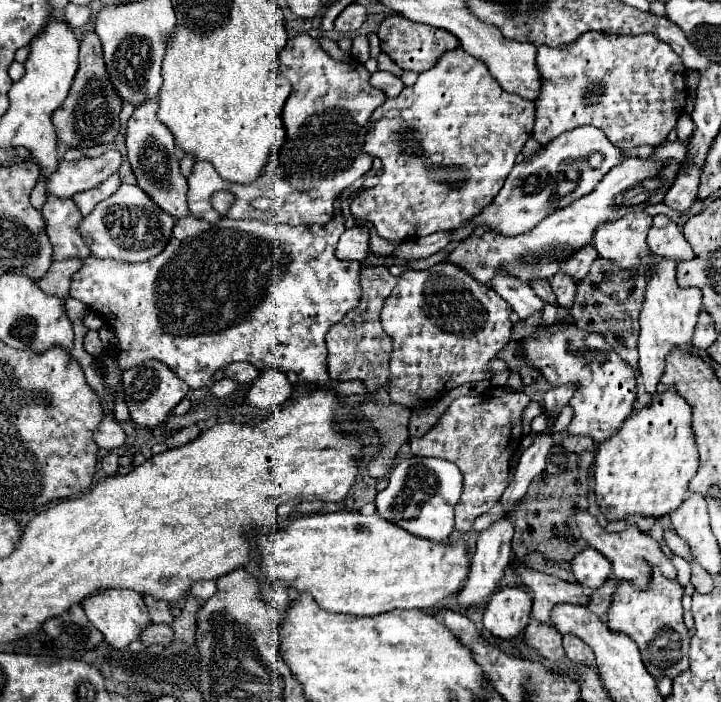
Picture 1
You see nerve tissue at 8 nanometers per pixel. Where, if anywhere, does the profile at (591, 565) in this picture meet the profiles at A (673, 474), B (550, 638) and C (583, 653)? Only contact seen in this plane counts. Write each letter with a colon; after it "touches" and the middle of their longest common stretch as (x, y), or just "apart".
A: apart
B: apart
C: apart

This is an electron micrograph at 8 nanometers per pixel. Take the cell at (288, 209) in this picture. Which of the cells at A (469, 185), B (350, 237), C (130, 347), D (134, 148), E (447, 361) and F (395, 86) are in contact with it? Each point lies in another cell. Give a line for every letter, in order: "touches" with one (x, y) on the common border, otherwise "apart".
A: touches (366, 129)
B: apart
C: touches (249, 219)
D: touches (186, 196)
E: apart
F: touches (377, 87)

